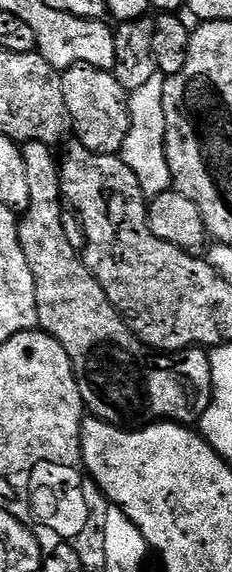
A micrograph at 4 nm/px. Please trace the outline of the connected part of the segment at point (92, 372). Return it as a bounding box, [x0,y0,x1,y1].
[18,142,212,425]

